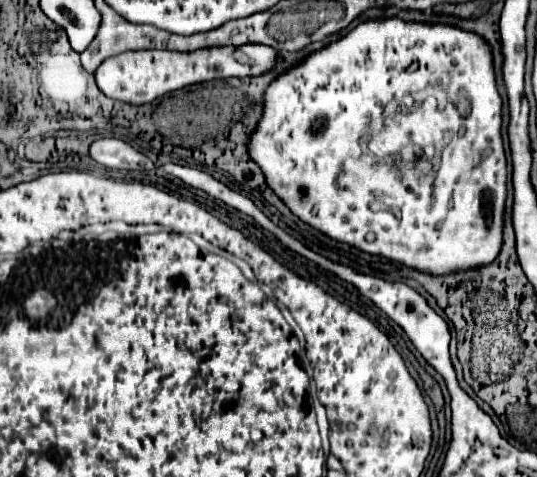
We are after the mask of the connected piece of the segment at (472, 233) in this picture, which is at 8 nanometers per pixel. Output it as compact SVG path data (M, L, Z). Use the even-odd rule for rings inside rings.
M399 17L367 19L341 39L327 43L291 65L265 87L261 117L247 135L245 147L249 159L263 171L267 187L309 227L331 239L349 243L363 253L391 259L425 275L445 277L481 269L501 253L507 201L507 157L501 137L501 111L503 99L495 81L493 49L485 37L449 23L405 21ZM439 91L447 95L447 103L439 103ZM421 93L425 93L421 111L425 113L423 133L427 133L427 151L409 161L385 161L363 167L355 175L355 209L343 205L339 201L339 165L343 165L343 153L347 153L351 141L343 133L343 121L335 121L335 113L355 113L355 141L359 137L369 141L369 133L383 121L383 111L389 103L403 105L405 97Z

